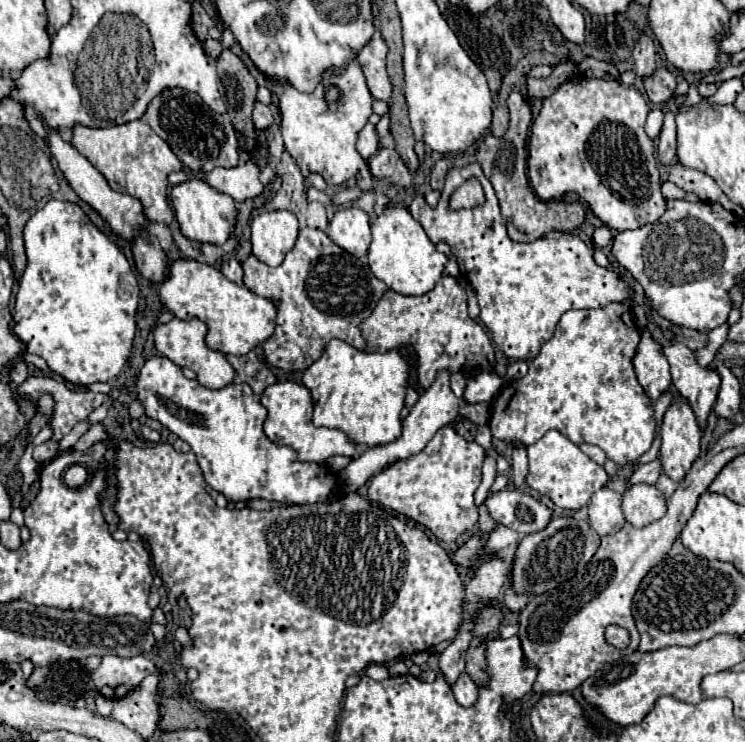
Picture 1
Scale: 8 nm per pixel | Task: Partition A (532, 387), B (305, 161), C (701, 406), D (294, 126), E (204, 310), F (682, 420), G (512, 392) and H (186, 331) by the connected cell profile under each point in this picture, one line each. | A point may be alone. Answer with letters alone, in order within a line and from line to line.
A G
B D
C
E
F
H

